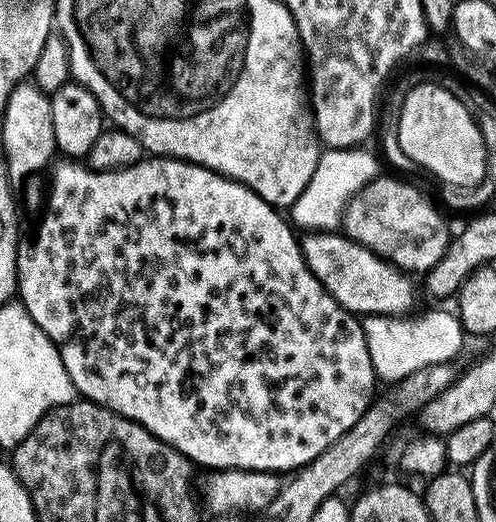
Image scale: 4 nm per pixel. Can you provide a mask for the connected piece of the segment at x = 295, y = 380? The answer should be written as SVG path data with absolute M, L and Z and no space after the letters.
M157 156L155 159L141 159L138 163L128 165L125 169L107 169L106 171L89 169L87 164L76 159L60 159L55 162L52 171L52 186L46 189L44 218L41 219L40 226L36 229L36 238L25 236L18 243L18 283L20 284L18 300L21 305L26 307L30 319L34 319L34 323L38 323L38 327L42 327L44 334L56 345L56 350L60 352L62 363L74 383L77 394L83 400L93 401L126 419L137 421L139 425L146 427L146 431L150 431L155 437L162 439L182 455L186 455L193 466L205 465L203 468L208 471L213 469L245 469L246 471L287 474L289 471L300 469L304 465L309 465L314 459L318 459L318 455L322 455L322 451L326 451L326 447L330 447L330 443L334 443L334 439L342 439L342 435L346 431L350 431L350 427L354 427L354 423L358 423L358 419L362 419L362 415L374 400L374 394L377 392L377 390L375 391L376 385L378 386L376 372L370 363L370 351L366 347L363 324L348 310L343 309L325 291L322 283L318 283L318 279L310 271L310 267L306 267L297 234L292 234L294 232L293 226L285 218L284 222L276 214L279 212L273 206L266 204L253 189L240 184L239 181L233 181L230 177L224 177L213 169L206 169L202 165L194 165L190 161L169 159L162 156Z

